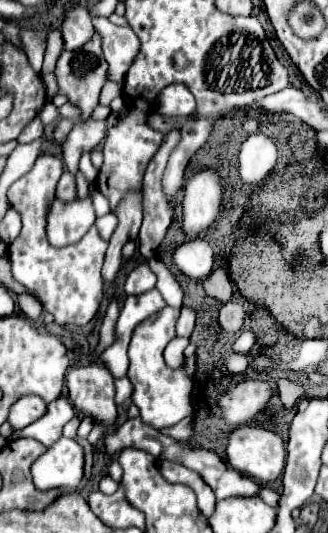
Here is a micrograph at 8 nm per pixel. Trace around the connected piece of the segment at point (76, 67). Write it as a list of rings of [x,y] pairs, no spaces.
[[[94,34],[94,38],[86,46],[82,46],[82,50],[74,50],[74,52],[64,50],[62,58],[58,60],[54,74],[56,74],[56,80],[58,80],[56,96],[58,94],[66,96],[68,102],[72,102],[74,106],[80,108],[80,120],[88,120],[92,116],[94,108],[100,102],[102,86],[108,82],[108,62],[102,56],[98,34]]]

